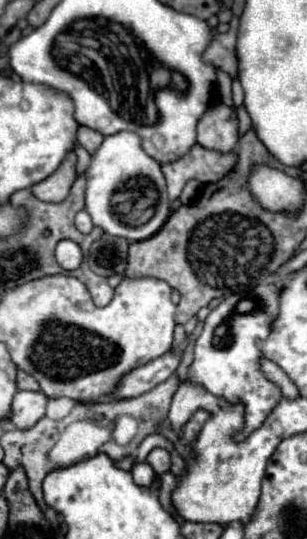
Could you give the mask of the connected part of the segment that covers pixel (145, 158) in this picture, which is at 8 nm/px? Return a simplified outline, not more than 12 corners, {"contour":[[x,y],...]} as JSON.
{"contour":[[139,134],[107,136],[87,168],[93,224],[131,242],[169,218]]}

